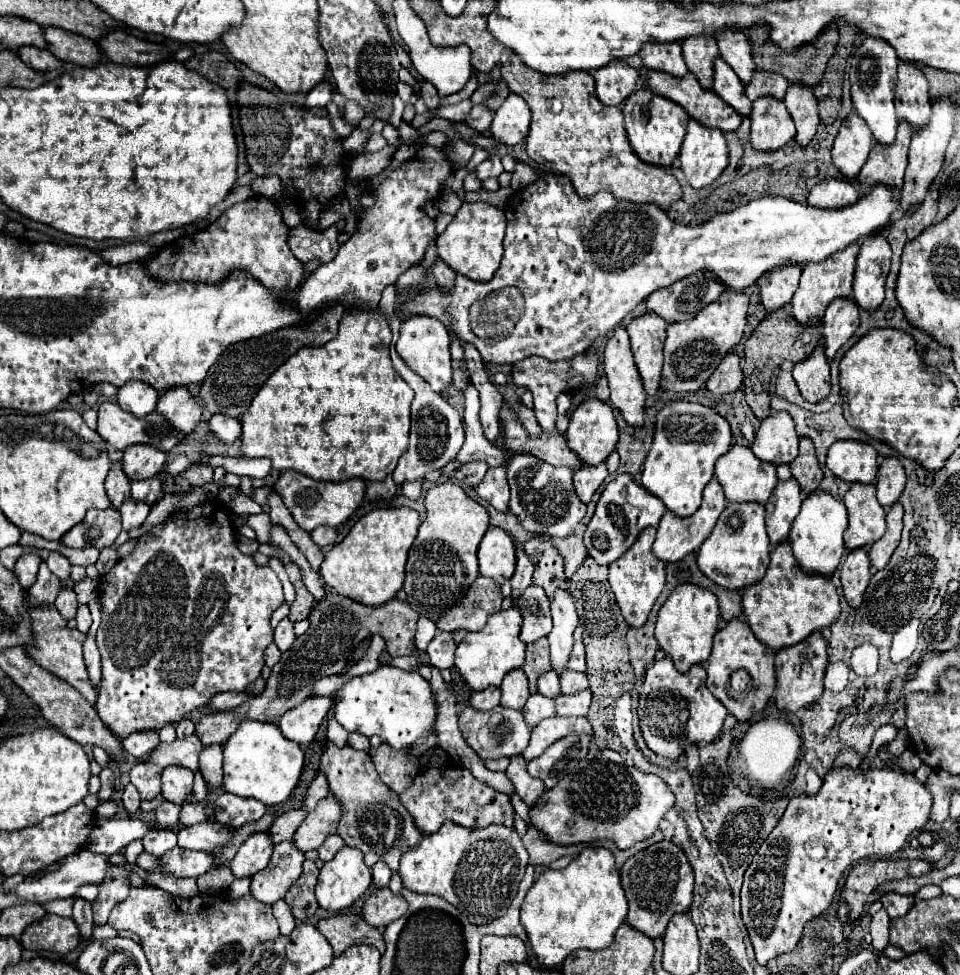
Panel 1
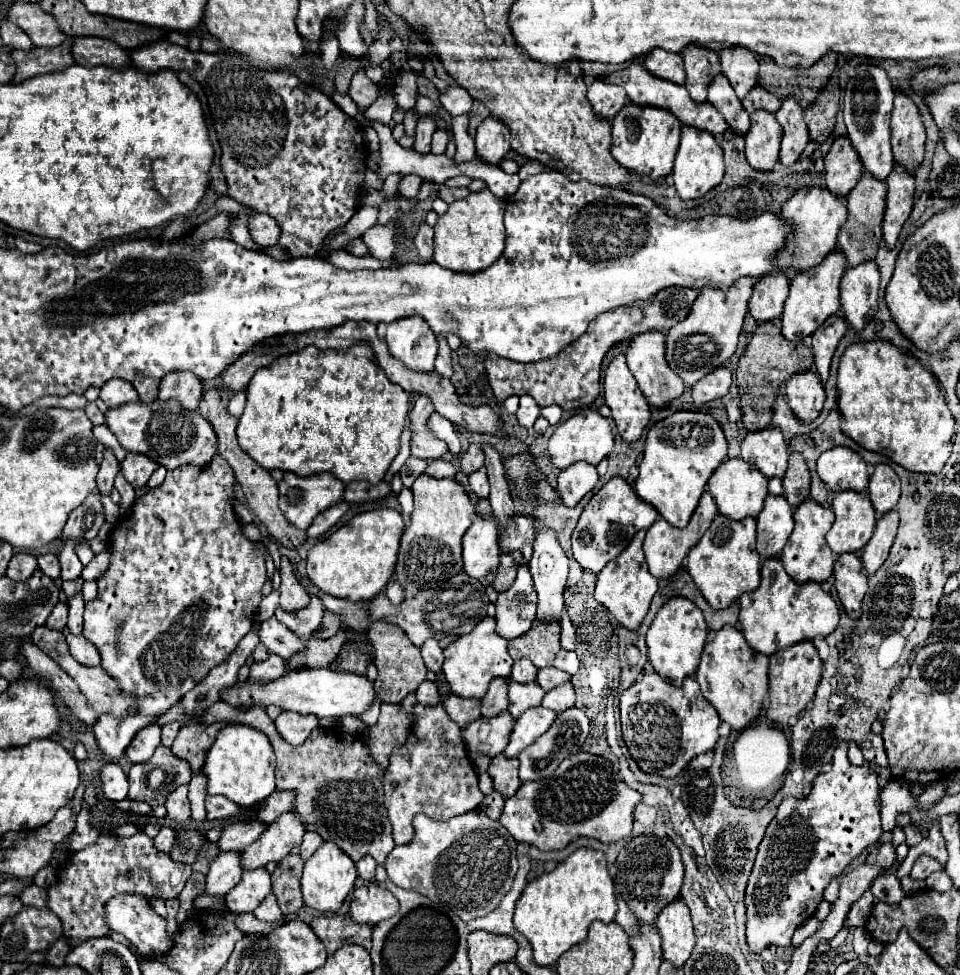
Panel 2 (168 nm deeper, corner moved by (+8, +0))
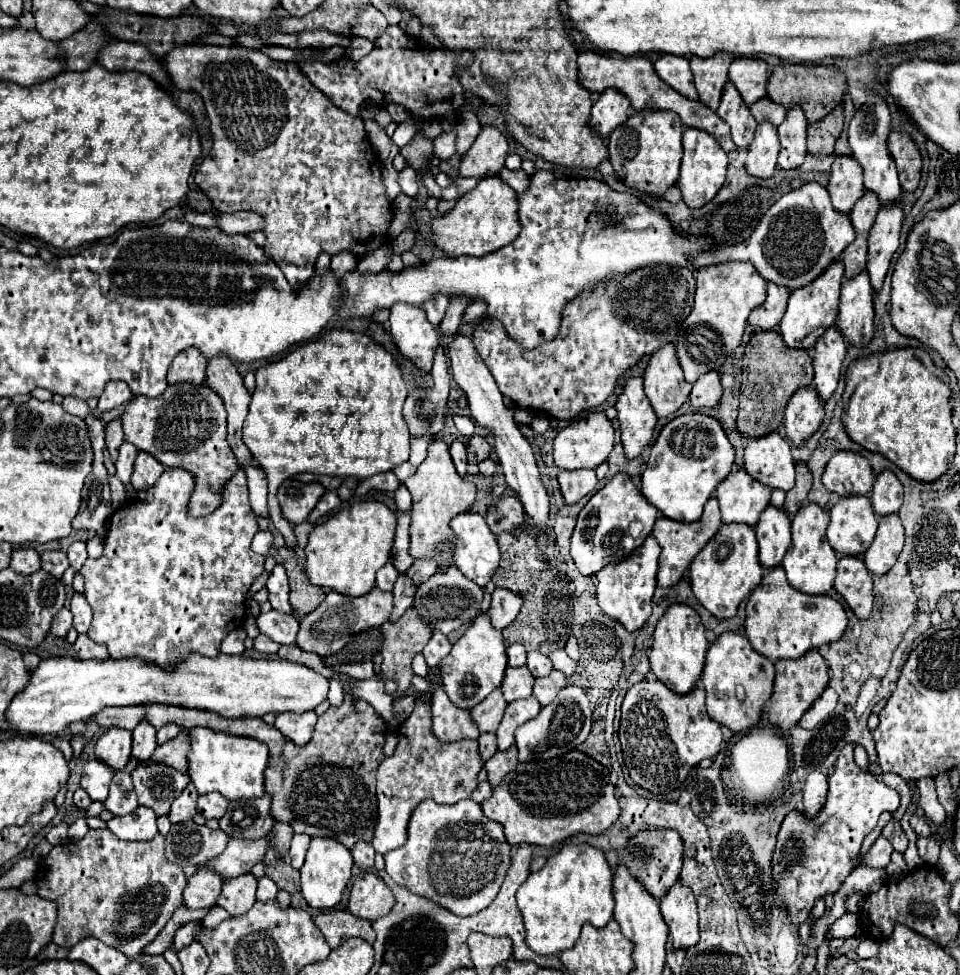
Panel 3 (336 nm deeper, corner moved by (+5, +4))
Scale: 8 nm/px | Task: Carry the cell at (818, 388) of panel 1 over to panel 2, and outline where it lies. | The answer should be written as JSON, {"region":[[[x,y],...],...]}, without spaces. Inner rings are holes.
{"region":[[[806,371],[802,375],[794,375],[786,383],[786,397],[794,415],[798,415],[802,423],[812,423],[820,415],[826,395],[818,375],[814,371]]]}

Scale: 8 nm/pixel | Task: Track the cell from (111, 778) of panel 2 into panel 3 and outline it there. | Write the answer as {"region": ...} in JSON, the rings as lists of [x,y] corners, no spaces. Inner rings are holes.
{"region":[[[101,759],[89,761],[83,767],[83,777],[81,777],[81,787],[89,793],[93,801],[103,801],[109,795],[109,785],[115,777],[115,771]]]}

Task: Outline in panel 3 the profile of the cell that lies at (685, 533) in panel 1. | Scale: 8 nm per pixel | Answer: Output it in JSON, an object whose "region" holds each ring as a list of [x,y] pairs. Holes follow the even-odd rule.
{"region":[[[711,497],[705,503],[703,515],[699,521],[695,523],[679,523],[667,517],[657,519],[655,527],[653,527],[653,537],[657,539],[657,543],[661,545],[661,557],[659,557],[659,573],[657,573],[657,585],[661,587],[671,587],[675,585],[681,575],[689,569],[689,563],[693,561],[693,557],[705,547],[705,543],[717,533],[717,529],[721,527],[721,513],[719,513],[719,501],[715,497]]]}

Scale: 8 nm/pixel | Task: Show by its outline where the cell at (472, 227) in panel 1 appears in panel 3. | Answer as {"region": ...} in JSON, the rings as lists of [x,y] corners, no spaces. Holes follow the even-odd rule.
{"region":[[[487,177],[477,183],[475,189],[467,191],[451,211],[437,215],[431,221],[431,239],[437,249],[447,257],[483,257],[505,245],[509,245],[519,231],[517,223],[517,193],[511,187],[505,187],[501,179]]]}

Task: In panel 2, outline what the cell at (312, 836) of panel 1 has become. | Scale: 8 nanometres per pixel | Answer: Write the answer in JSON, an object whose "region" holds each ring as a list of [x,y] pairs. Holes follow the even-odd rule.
{"region":[[[292,811],[286,815],[280,815],[254,843],[252,847],[246,847],[246,851],[240,851],[242,855],[242,869],[258,869],[266,867],[268,863],[282,861],[294,845],[302,843],[306,829],[298,815]]]}

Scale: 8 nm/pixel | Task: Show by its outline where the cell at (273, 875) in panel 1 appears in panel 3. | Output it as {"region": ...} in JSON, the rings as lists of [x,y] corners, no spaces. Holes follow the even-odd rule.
{"region":[[[245,873],[225,881],[225,889],[221,891],[217,905],[227,909],[233,917],[237,917],[253,907],[253,903],[257,901],[255,893],[257,893],[257,877],[253,873]]]}

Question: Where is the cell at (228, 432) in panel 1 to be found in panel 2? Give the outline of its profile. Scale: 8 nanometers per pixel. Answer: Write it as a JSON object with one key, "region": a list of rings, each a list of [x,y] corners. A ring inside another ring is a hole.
{"region":[[[238,393],[238,395],[234,395],[232,401],[228,403],[228,411],[230,411],[232,415],[240,417],[242,411],[244,411],[244,403],[246,403],[246,393]]]}

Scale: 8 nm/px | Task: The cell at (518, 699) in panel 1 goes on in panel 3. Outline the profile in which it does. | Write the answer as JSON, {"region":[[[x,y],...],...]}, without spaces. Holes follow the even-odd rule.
{"region":[[[495,689],[485,697],[485,701],[481,701],[477,707],[471,709],[471,715],[481,731],[495,731],[503,719],[505,705],[507,701],[503,699],[501,689]]]}

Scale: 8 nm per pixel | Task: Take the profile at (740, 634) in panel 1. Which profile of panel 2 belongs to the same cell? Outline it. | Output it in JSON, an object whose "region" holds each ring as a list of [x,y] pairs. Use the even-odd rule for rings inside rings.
{"region":[[[722,627],[716,637],[706,643],[702,661],[696,671],[696,681],[706,701],[718,711],[720,719],[732,729],[742,731],[752,719],[758,717],[764,697],[768,695],[768,657],[756,653],[736,627]],[[740,683],[742,687],[734,687]]]}

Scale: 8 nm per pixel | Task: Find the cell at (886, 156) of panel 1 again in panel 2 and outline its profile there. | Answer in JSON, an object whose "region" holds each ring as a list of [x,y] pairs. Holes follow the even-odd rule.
{"region":[[[864,173],[858,185],[846,197],[846,207],[848,207],[848,221],[838,235],[838,245],[840,245],[840,251],[846,255],[848,265],[856,267],[864,261],[874,259],[880,247],[882,219],[884,219],[884,209],[886,209],[886,181],[878,181],[872,175]]]}

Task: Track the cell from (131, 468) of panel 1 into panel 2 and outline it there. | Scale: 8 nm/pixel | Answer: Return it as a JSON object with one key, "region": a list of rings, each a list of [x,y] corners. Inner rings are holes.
{"region":[[[128,453],[126,459],[120,463],[120,471],[124,473],[124,477],[128,479],[128,483],[134,489],[144,487],[156,469],[158,469],[158,463],[150,461],[146,455],[138,455],[138,453]]]}

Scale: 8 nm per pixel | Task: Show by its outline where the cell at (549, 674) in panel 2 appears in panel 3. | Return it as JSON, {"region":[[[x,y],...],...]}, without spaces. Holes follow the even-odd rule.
{"region":[[[531,651],[527,655],[527,669],[533,673],[533,677],[541,679],[541,677],[547,677],[553,671],[553,663],[545,655],[541,655],[537,651]]]}

